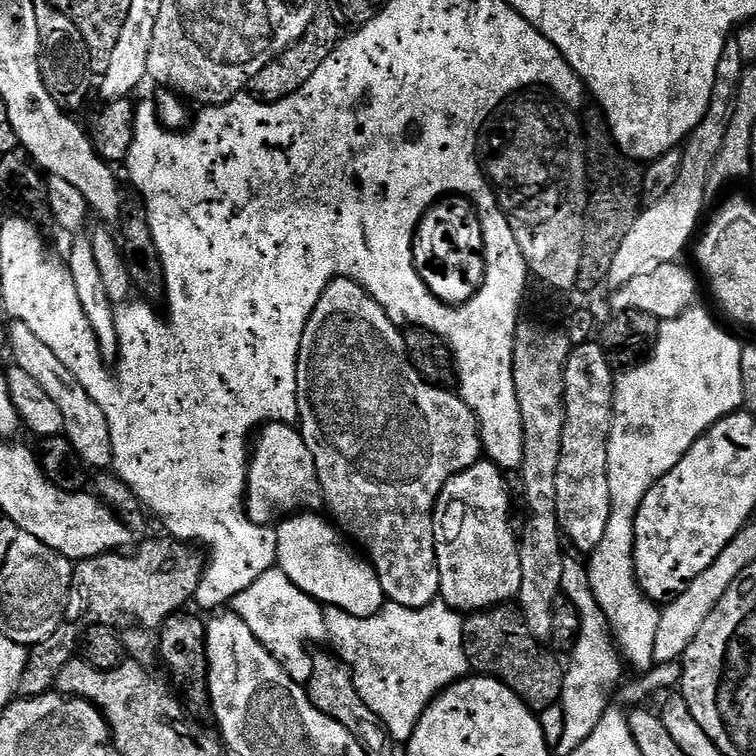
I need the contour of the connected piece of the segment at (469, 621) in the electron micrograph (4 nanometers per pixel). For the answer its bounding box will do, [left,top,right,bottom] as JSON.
[464,606,565,713]

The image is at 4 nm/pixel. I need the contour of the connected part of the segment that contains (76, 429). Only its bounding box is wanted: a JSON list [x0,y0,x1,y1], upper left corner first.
[8,322,114,469]

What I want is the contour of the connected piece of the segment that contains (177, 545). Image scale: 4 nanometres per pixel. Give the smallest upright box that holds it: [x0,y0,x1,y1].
[73,538,205,630]

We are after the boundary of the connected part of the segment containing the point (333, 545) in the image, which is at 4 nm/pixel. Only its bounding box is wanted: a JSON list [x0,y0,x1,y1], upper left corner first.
[276,514,386,616]

